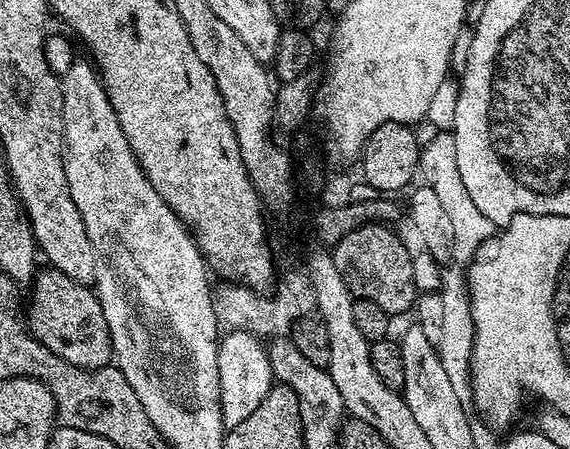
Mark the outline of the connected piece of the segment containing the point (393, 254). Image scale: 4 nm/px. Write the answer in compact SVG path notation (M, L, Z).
M364 224L355 229L348 235L344 235L342 239L333 246L332 256L336 263L336 271L340 271L340 275L344 279L344 283L354 294L355 298L363 297L372 303L376 303L380 307L384 307L384 311L391 315L397 313L406 313L415 308L416 290L414 288L414 258L411 250L406 250L406 245L394 233L386 233L388 231L385 224Z

